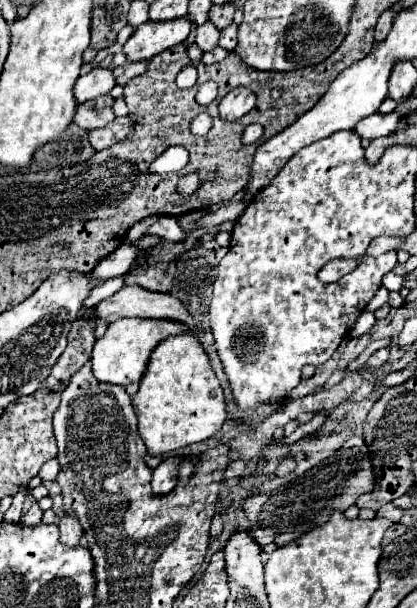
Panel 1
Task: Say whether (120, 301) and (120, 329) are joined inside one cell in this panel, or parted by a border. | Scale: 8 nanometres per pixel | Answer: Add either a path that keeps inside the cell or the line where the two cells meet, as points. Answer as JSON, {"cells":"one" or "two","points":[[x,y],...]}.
{"cells":"two","points":[[109,325],[115,322],[115,320],[124,317],[173,319],[186,324],[188,331]]}

